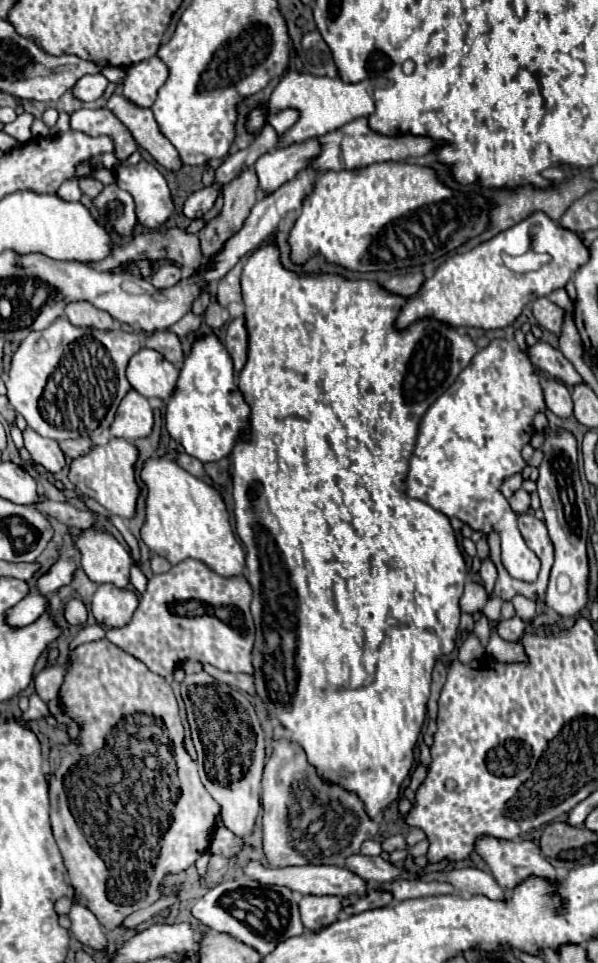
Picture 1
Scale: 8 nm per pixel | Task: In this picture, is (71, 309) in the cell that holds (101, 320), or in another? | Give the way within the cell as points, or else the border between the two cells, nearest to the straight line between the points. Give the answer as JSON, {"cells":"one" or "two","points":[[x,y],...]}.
{"cells":"one","points":[[86,312]]}

